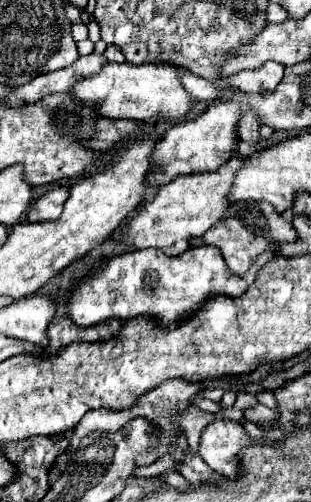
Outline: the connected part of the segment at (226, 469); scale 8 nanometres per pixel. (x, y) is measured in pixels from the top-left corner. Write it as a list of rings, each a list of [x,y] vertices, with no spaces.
[[[216,420],[208,424],[200,436],[200,450],[198,454],[202,460],[218,474],[234,478],[240,470],[240,452],[246,450],[250,444],[270,444],[280,446],[280,442],[270,440],[252,440],[240,422],[230,420]]]

